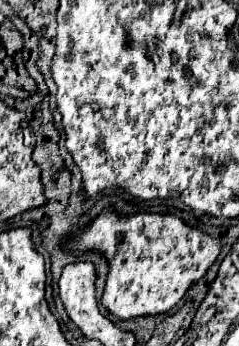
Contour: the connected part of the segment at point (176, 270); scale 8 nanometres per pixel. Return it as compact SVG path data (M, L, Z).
M111 210L101 212L91 226L81 232L75 246L77 254L85 250L101 250L105 258L109 260L109 276L107 276L107 284L105 284L105 292L101 300L103 300L103 306L119 318L169 312L183 298L187 286L197 282L209 270L209 266L217 260L219 248L221 244L217 238L211 238L203 234L201 230L189 228L177 216L159 214L159 218L153 218L153 214L137 214L137 216L119 218Z

